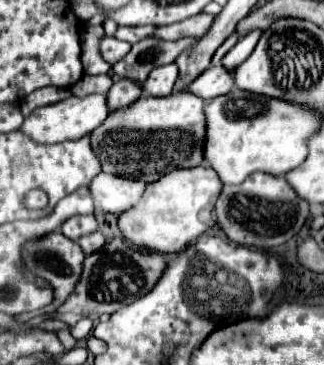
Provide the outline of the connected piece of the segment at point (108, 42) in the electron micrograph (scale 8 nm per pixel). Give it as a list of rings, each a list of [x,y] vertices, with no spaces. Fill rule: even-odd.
[[[105,37],[101,41],[101,55],[109,65],[115,65],[119,59],[123,59],[129,53],[131,45],[125,41],[119,41],[115,37]]]

